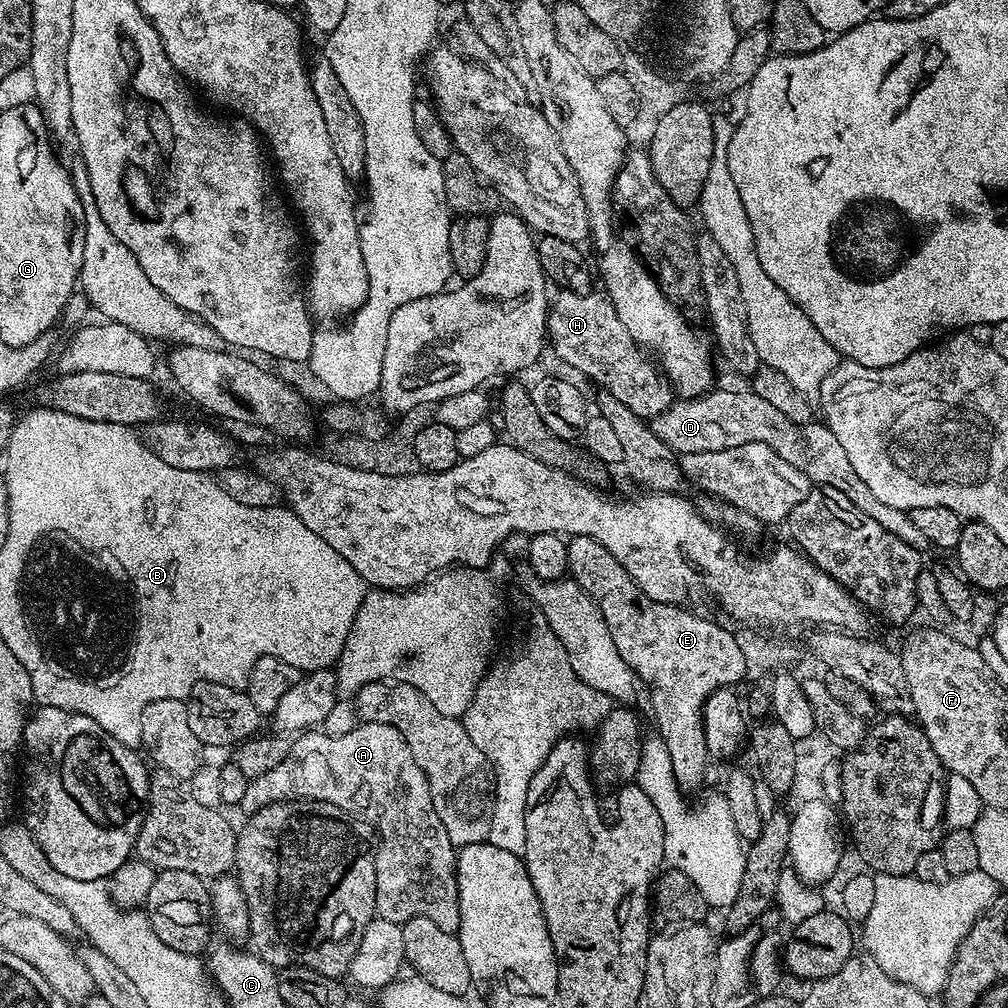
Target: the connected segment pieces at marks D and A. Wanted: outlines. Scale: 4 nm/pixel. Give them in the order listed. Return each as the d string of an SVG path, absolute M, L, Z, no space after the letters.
M713 390L695 398L680 398L662 414L658 414L651 421L650 427L661 442L672 449L673 453L685 452L709 452L710 450L730 450L734 446L746 446L750 442L758 442L770 446L790 466L796 466L806 474L813 485L822 488L833 488L836 492L844 492L862 514L874 518L882 530L890 530L894 538L902 538L902 542L924 544L922 534L918 534L914 524L910 522L907 512L898 510L894 506L886 506L884 502L878 502L870 490L866 490L866 482L858 478L854 468L850 466L850 458L846 458L846 450L834 438L834 434L823 422L811 424L799 424L790 422L770 402L758 398L750 390L744 392L719 392Z
M370 722L369 724L359 724L357 728L350 730L350 734L338 734L337 736L328 736L323 730L309 730L299 733L292 740L290 754L286 758L286 762L274 766L274 770L262 774L257 780L249 780L246 798L242 798L239 807L243 811L246 810L245 813L251 814L266 807L267 804L277 804L279 800L321 800L323 804L332 804L335 808L340 808L349 816L370 826L373 833L380 832L380 844L378 840L374 848L378 857L376 862L376 916L379 919L402 925L410 918L430 918L430 922L434 922L439 928L446 930L446 934L459 933L460 907L458 906L458 886L456 885L456 853L458 849L450 842L450 834L446 834L446 826L442 826L442 818L438 818L438 814L434 810L426 782L426 774L422 774L418 762L414 762L414 754L410 754L410 746L406 746L406 738L402 738L402 734L398 734L398 730L394 730L394 726Z

